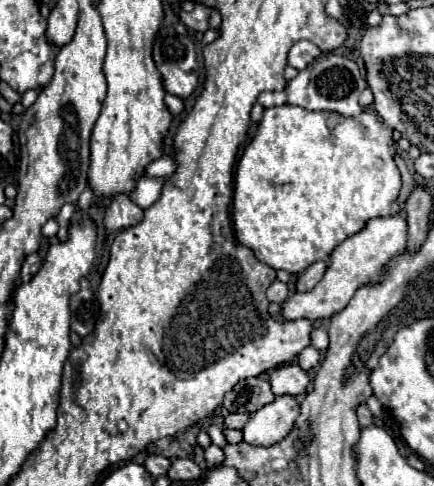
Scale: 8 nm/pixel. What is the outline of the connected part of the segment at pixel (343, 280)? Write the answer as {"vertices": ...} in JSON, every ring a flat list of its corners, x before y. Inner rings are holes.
{"vertices":[[386,216,386,218,370,220,364,226,364,230,346,238,330,254,330,264,328,264,326,274,312,290,296,292,284,302,284,306,282,306,284,320,288,320,288,322,298,320,298,318,320,320,320,318,334,316,336,312,340,312,348,306,356,288,368,284,368,280,376,280,376,276,380,276,384,264,392,256,396,256,404,250,406,250,406,222,400,216]]}

